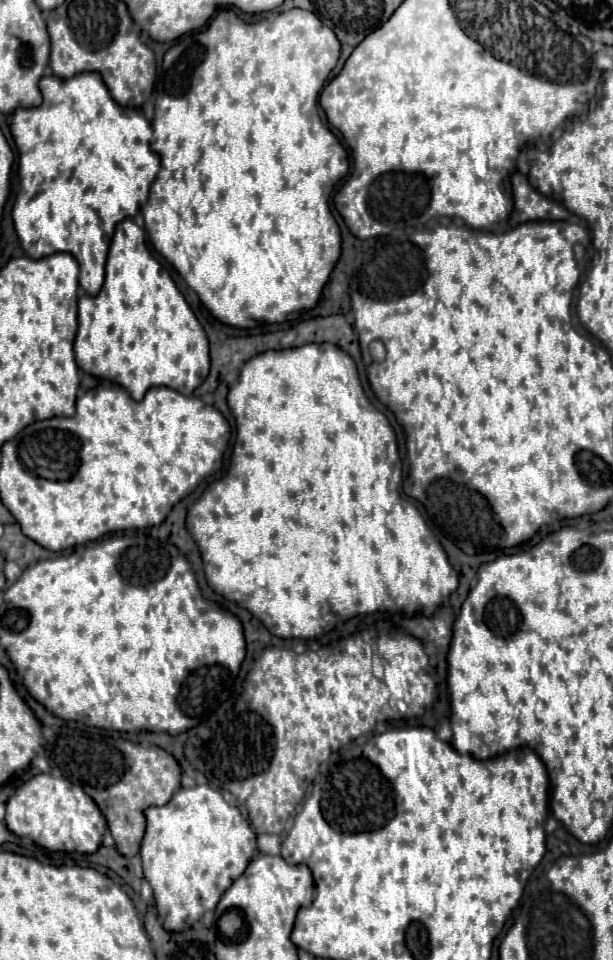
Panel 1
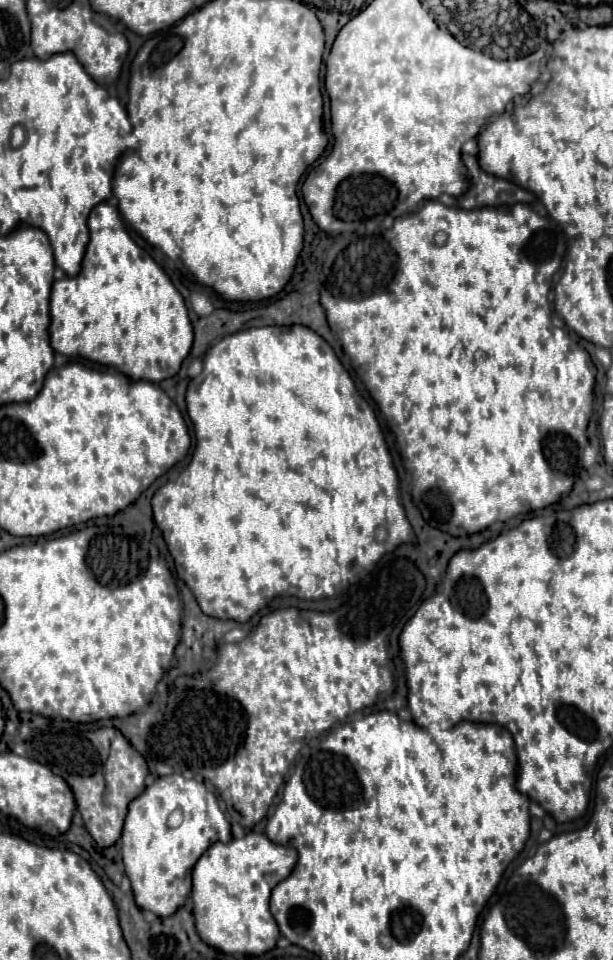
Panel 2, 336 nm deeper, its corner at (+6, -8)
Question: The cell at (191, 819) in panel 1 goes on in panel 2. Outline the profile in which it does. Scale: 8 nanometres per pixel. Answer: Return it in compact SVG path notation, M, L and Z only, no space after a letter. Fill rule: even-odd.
M181 774L159 776L151 786L147 786L135 800L129 804L129 814L125 818L123 834L121 834L121 854L125 864L125 874L131 880L131 888L135 894L135 902L141 910L149 910L155 916L171 916L177 906L181 906L191 892L191 870L199 860L201 852L209 848L213 842L231 840L231 826L221 812L217 798L199 782L185 780ZM183 808L183 824L177 828L167 826L167 816L175 810Z

